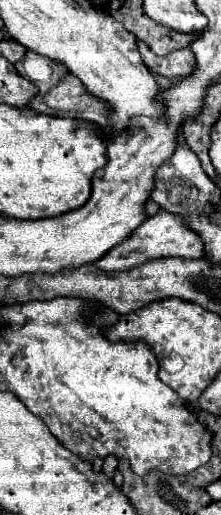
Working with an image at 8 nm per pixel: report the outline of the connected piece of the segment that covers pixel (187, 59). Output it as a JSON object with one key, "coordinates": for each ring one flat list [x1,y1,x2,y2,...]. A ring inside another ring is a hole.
{"coordinates":[[137,42,137,48,141,52,141,58,143,58,143,64,155,72,155,74,161,74,161,76,167,76,171,80,175,78,185,78,193,72,193,52,191,48,183,48,183,50,177,50,177,52,171,52,167,56,157,56,153,54,145,42]]}

